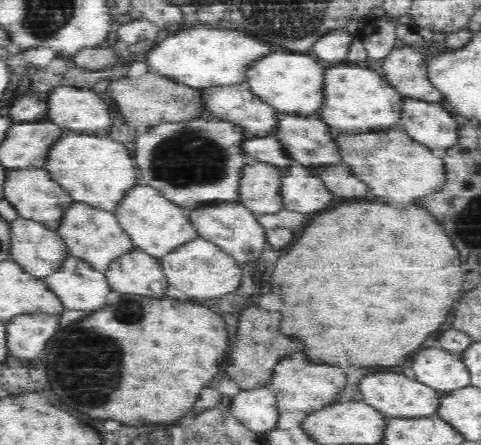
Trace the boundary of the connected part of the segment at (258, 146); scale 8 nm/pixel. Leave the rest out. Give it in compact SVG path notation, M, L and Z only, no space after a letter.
M275 134L249 137L245 143L245 150L253 162L271 164L280 174L284 174L296 164L295 159L286 150L285 143Z

